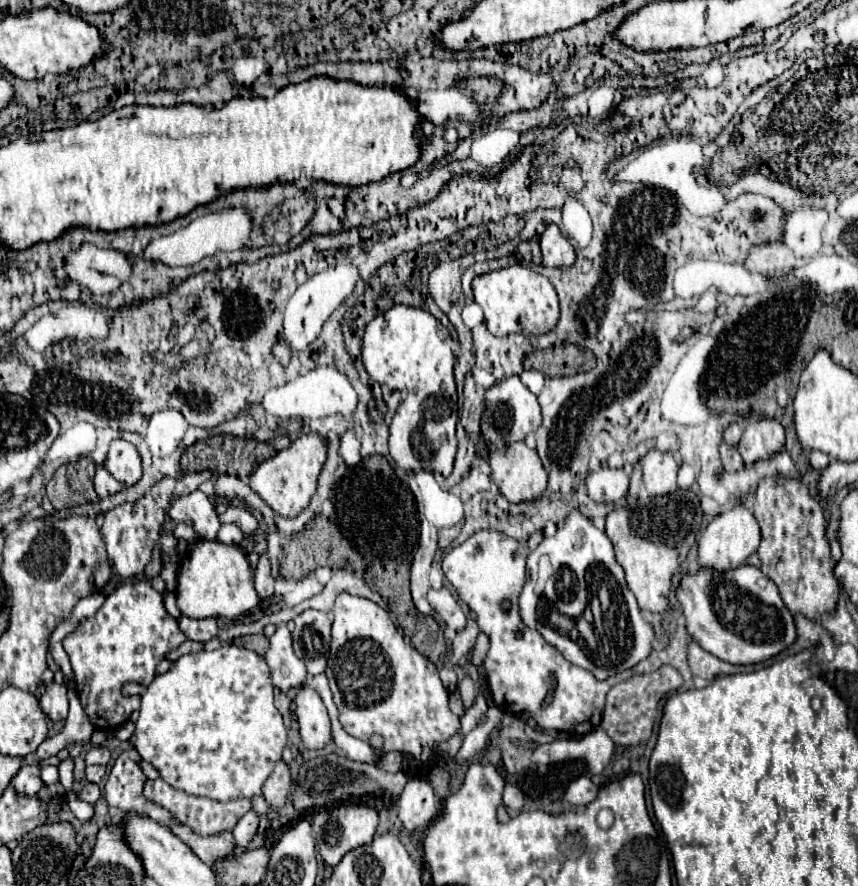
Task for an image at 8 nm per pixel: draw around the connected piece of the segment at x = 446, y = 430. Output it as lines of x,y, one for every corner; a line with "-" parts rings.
392,306
366,326
362,362
370,378
378,384
386,384
390,390
408,392
390,424
390,454
396,464
406,472
426,468
448,476
456,456
454,428
458,422
454,384
456,358
448,328
422,308

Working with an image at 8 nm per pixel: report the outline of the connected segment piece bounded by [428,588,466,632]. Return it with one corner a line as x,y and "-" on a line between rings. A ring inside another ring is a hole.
448,588
440,590
430,590
428,592
428,602
436,610
436,614
446,622
448,628
460,632
466,626
466,614
456,602
456,598
450,594

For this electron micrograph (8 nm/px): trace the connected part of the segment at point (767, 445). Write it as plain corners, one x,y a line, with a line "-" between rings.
772,418
752,420
740,440
740,454
746,466
754,466
760,460
774,458
784,446
784,428

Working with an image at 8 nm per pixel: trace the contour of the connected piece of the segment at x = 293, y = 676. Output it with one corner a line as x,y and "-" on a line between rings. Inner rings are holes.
280,624
276,634
270,638
266,664
270,666
272,684
282,692
290,688
300,688
308,680
304,662
292,650
292,634
286,624

